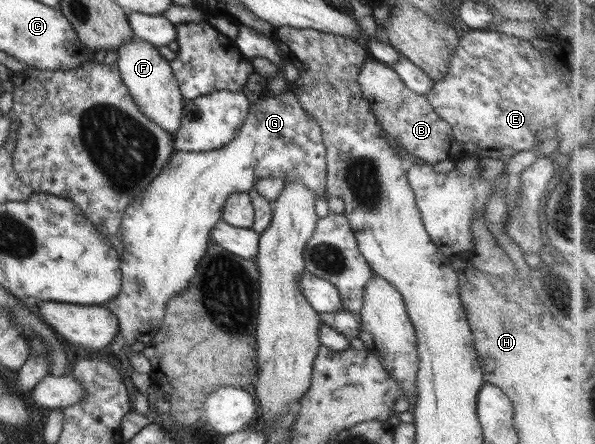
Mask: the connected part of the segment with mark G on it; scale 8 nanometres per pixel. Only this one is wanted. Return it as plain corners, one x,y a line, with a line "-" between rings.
265,88
260,99
251,103
249,116
233,141
221,149
203,153
174,150
161,173
125,208
118,231
123,243
119,264
121,291
103,305
117,316
117,337
123,339
127,346
135,342
147,345
161,328
167,302
183,293
197,273
199,261
203,259
207,245
212,243
211,230
221,220
222,207
229,195
248,192
257,180
273,176
283,181
295,178
303,182
317,198
325,196
326,149
320,125
301,107
291,88
280,95
269,95

